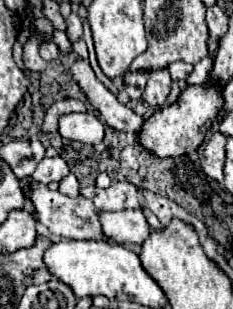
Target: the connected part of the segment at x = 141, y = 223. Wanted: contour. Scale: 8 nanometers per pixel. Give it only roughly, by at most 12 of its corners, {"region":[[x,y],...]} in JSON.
{"region":[[141,210],[99,212],[103,236],[139,246],[149,236]]}

